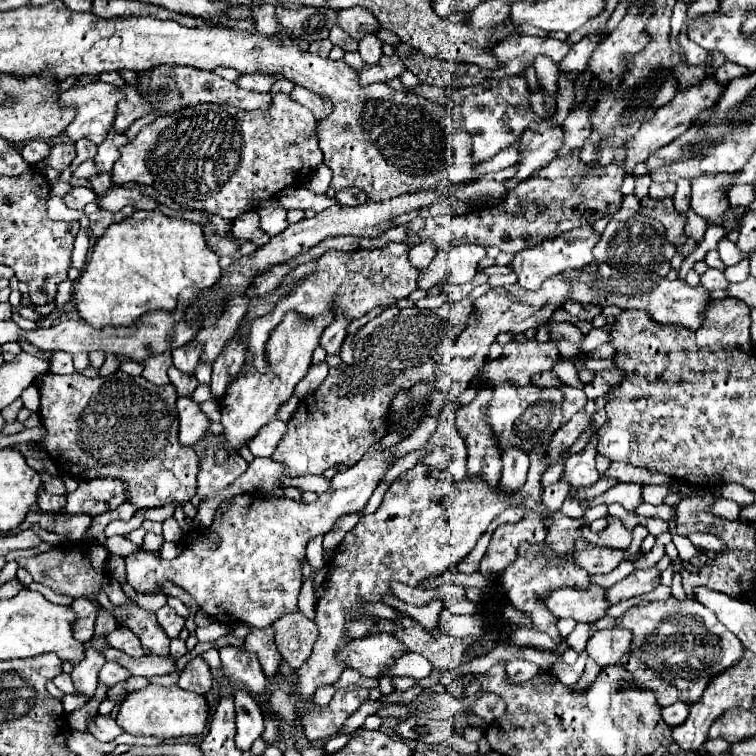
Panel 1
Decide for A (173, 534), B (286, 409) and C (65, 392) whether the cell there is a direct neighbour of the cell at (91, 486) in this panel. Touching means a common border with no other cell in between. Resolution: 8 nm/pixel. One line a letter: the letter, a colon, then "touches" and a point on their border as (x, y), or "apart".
A: apart
B: apart
C: touches (110, 478)

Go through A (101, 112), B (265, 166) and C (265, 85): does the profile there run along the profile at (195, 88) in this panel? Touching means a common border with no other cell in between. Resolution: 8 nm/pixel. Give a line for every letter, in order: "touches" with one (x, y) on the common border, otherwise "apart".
A: touches (116, 105)
B: touches (224, 104)
C: touches (251, 90)

